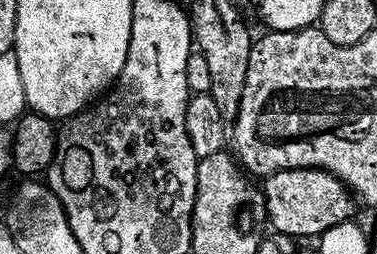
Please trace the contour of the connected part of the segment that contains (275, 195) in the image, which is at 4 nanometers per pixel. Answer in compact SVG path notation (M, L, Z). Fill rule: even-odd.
M311 168L275 172L263 181L262 191L264 203L268 206L268 220L284 236L319 238L326 232L332 232L334 226L349 223L355 217L352 215L356 212L357 201L353 193L344 181L336 179L330 172Z

